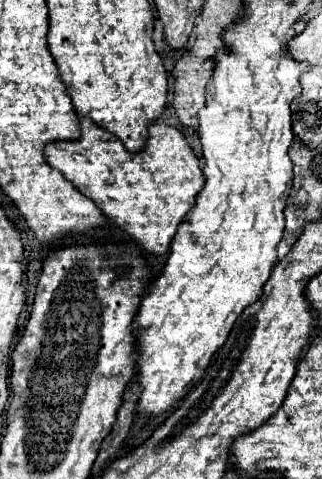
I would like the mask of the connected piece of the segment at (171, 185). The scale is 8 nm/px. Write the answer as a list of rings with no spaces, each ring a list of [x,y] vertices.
[[[80,118],[82,136],[74,142],[52,142],[44,156],[50,166],[62,172],[84,196],[120,226],[142,250],[154,256],[168,252],[176,228],[184,222],[204,188],[204,176],[182,132],[166,124],[152,124],[150,138],[142,152],[128,152],[122,142],[88,118]]]

